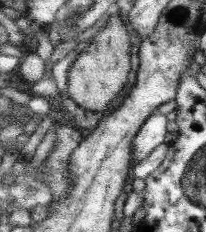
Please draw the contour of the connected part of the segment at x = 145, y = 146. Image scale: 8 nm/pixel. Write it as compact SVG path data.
M153 113L143 126L140 126L134 143L134 164L140 164L148 155L166 141L168 119L161 113Z

